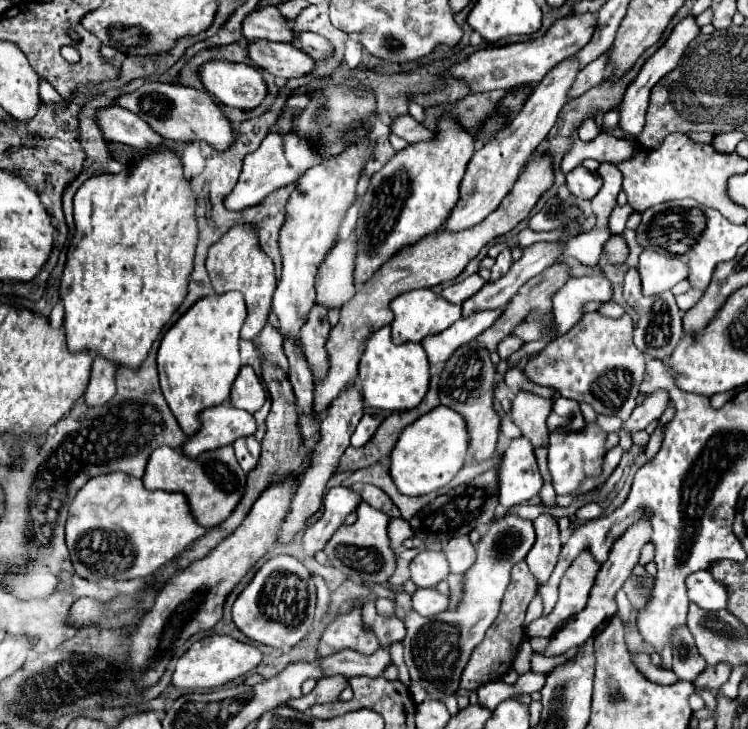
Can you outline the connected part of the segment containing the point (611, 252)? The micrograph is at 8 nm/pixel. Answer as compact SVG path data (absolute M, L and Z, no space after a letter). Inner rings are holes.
M618 235L610 237L608 243L604 245L604 249L606 249L606 255L608 255L608 259L610 259L612 263L624 263L624 259L626 259L626 255L628 255L628 247L626 247L624 239L618 237Z

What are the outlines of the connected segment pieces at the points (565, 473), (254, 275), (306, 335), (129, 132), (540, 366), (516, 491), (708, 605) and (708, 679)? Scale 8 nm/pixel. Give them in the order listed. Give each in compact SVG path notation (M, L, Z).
M586 423L582 431L566 431L558 427L550 431L550 453L548 453L548 469L552 475L552 483L558 495L570 495L578 491L584 479L600 477L602 463L606 455L606 433L596 423Z
M248 223L236 225L218 243L214 243L206 257L206 271L210 275L210 281L212 281L212 287L216 293L240 291L244 295L246 307L248 307L248 317L246 317L240 337L254 339L262 331L262 327L268 323L272 293L278 283L272 259L266 253L262 253L262 247L258 245L256 227L248 225Z
M314 303L312 309L308 311L306 323L300 329L300 343L310 369L316 371L318 377L324 377L328 371L328 357L324 349L328 331L330 331L330 323L326 317L326 307L322 307L320 303Z
M110 105L96 111L96 125L102 131L104 139L126 143L134 149L150 149L158 143L162 143L162 137L150 129L150 125L138 117L136 113L130 113L124 107Z
M586 313L566 335L532 355L526 361L524 371L534 383L554 387L562 397L586 401L596 413L616 415L626 421L636 407L636 397L646 371L644 355L634 347L632 331L634 321L628 313L618 319Z
M516 437L510 441L508 449L500 455L496 477L498 503L506 509L518 503L528 503L528 499L538 495L542 477L538 475L534 447L528 439Z
M696 571L686 577L686 589L692 603L706 611L718 611L726 607L726 587L722 587L708 571Z
M718 663L718 665L708 665L706 671L702 671L698 675L698 679L694 681L696 687L702 687L702 689L710 689L710 691L716 691L720 689L728 677L732 673L732 667L728 663Z

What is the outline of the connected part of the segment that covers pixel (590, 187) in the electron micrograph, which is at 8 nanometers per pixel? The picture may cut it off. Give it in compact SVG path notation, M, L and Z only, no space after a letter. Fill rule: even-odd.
M578 165L570 173L566 173L566 187L578 199L592 199L602 187L602 177Z

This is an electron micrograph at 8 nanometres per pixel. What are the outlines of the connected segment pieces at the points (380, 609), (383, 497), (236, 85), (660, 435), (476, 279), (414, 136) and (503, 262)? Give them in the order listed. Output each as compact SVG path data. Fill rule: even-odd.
M378 598L375 604L377 612L380 615L384 615L384 617L392 617L395 615L395 605L390 599Z
M354 483L350 489L356 491L356 493L360 493L360 497L366 503L370 503L374 509L380 509L380 511L384 511L390 517L400 517L398 507L392 503L392 499L382 489L374 487L374 485L362 485L362 483Z
M210 59L198 67L198 79L212 97L230 107L254 109L266 95L260 71L246 63Z
M657 427L655 431L650 435L650 439L645 450L648 461L650 461L650 459L652 459L652 457L654 457L654 455L656 455L656 453L659 451L664 438L665 429L666 427L664 429Z
M474 273L474 275L470 275L468 279L464 279L462 283L456 283L456 285L446 287L446 289L442 291L442 297L444 297L446 301L450 301L450 303L460 305L464 299L472 297L482 285L484 285L484 279L482 279L478 273Z
M398 115L394 117L394 121L390 123L392 133L396 133L398 137L406 139L408 143L416 143L416 141L426 141L430 135L434 135L430 129L422 127L412 115Z
M504 249L498 257L496 257L496 263L492 267L492 281L494 279L500 279L512 265L512 255L510 255L510 249Z

